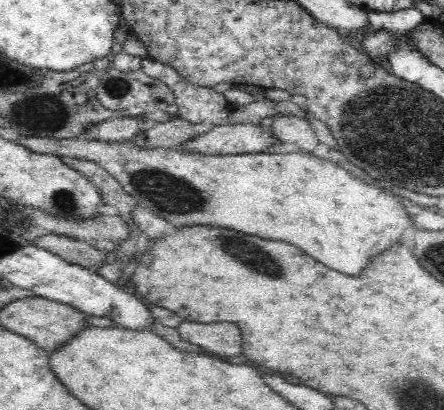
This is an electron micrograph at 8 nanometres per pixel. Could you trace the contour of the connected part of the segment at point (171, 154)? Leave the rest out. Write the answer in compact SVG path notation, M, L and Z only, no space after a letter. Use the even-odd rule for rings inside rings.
M21 137L16 140L35 152L89 160L107 170L134 197L137 206L151 210L167 219L171 225L179 223L215 223L219 227L231 227L247 235L259 235L265 239L289 241L321 263L335 271L347 271L353 275L363 269L363 263L375 251L383 251L387 243L395 243L401 231L411 225L405 215L405 207L399 197L379 193L373 185L361 183L351 177L343 167L328 159L320 159L311 153L247 153L211 155L185 148L137 146L130 140L95 140L95 138L45 139Z

